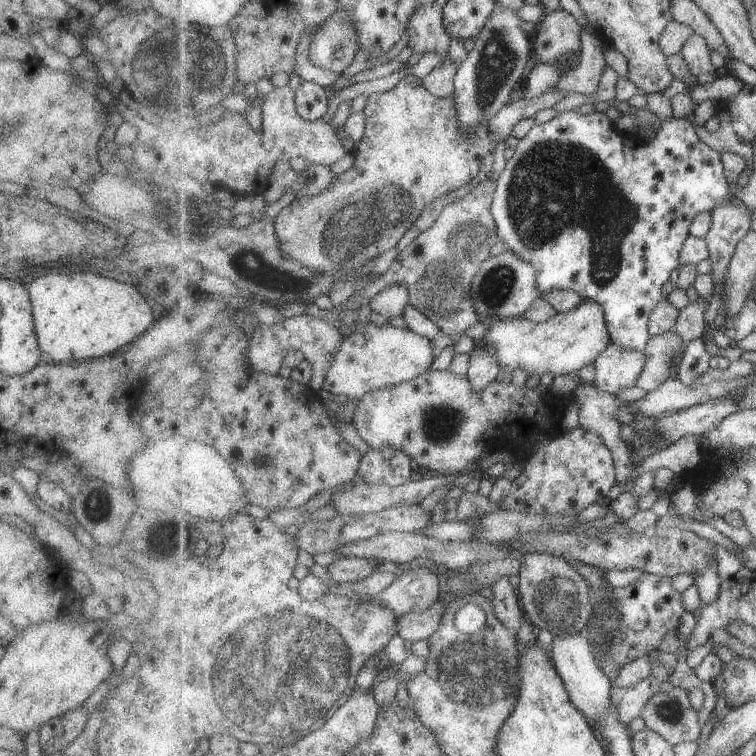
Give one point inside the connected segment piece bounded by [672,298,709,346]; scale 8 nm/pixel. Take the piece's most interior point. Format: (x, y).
(691, 323)

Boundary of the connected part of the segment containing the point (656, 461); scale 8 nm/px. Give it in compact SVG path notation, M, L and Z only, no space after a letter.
M685 435L670 447L653 453L645 460L638 462L634 475L638 477L643 472L669 469L678 475L696 470L703 460L703 450L699 435Z

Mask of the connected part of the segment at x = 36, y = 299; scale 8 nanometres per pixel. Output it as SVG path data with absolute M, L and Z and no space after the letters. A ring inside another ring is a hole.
M92 272L47 274L24 285L33 317L33 330L40 351L54 363L76 363L115 354L127 342L135 340L154 322L152 300L147 300L134 285Z

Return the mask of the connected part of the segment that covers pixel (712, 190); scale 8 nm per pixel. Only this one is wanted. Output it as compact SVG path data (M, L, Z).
M572 110L561 113L546 123L536 124L527 135L519 140L515 152L506 161L505 168L498 176L492 213L505 249L516 252L523 260L529 261L536 268L538 289L543 295L553 289L571 289L577 291L583 299L595 299L596 303L604 308L612 342L626 351L644 352L648 347L649 339L652 338L650 333L652 312L664 299L661 294L663 284L671 278L671 272L679 270L680 254L685 241L689 238L693 221L700 212L713 212L715 208L732 201L735 197L729 190L720 152L701 141L695 132L695 126L689 120L679 120L675 117L660 120L661 130L649 143L638 139L636 134L618 132L614 123L606 112L592 111L580 114Z

